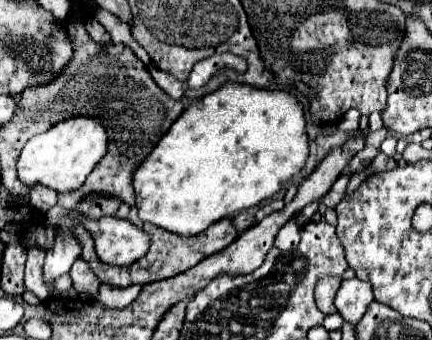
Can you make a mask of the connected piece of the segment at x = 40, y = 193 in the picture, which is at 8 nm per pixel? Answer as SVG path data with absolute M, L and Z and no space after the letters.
M36 185L36 187L30 189L30 205L46 215L48 209L56 205L56 193L52 189L48 189L48 187Z

